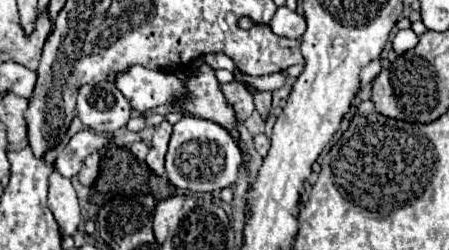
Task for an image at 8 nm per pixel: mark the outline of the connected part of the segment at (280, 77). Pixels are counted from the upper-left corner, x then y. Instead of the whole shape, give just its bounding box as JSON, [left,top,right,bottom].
[242,73,286,91]

